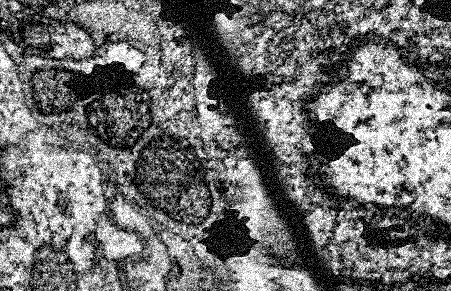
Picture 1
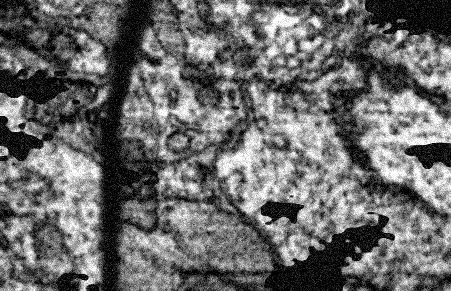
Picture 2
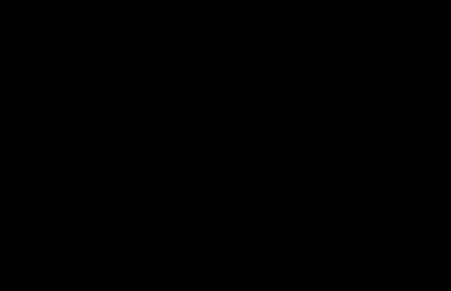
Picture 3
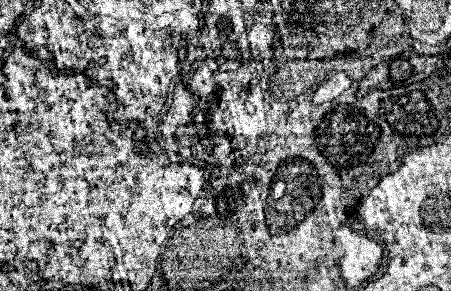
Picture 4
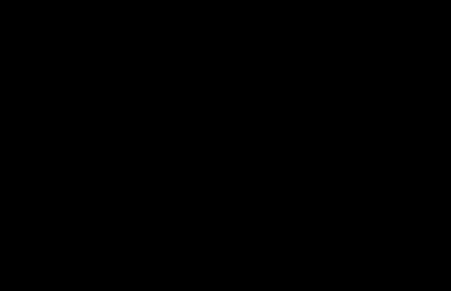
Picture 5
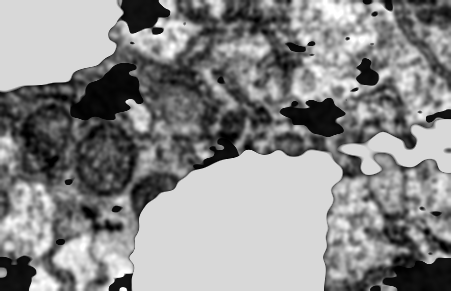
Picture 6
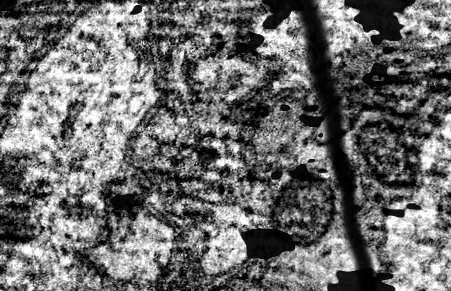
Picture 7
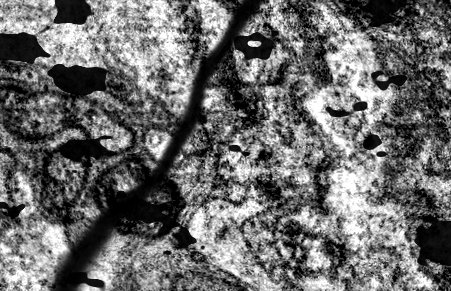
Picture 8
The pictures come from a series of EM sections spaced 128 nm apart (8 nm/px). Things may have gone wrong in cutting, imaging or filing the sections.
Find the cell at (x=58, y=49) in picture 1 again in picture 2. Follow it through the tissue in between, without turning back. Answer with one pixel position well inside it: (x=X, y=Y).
(x=90, y=58)

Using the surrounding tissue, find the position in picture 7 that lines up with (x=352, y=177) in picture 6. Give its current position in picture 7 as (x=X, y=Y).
(x=107, y=175)

